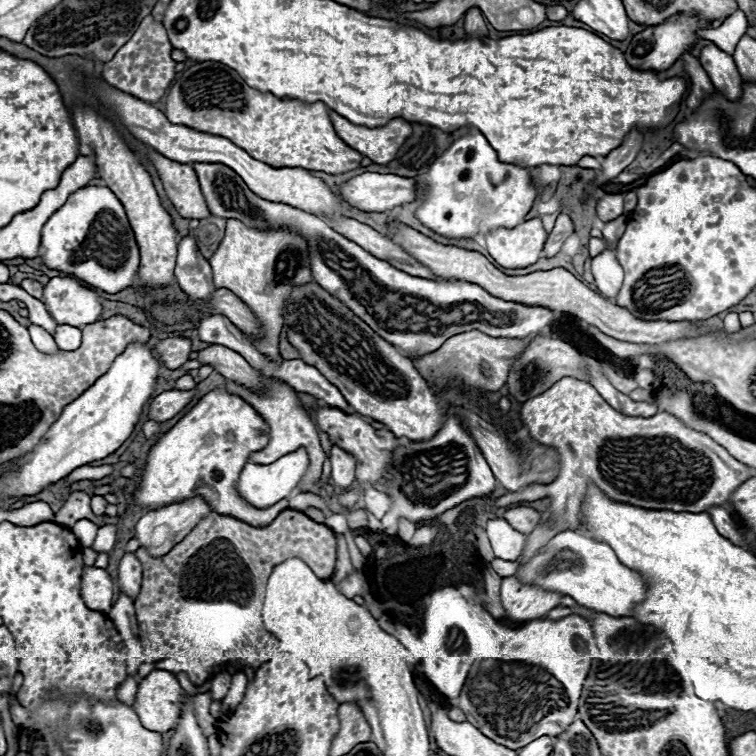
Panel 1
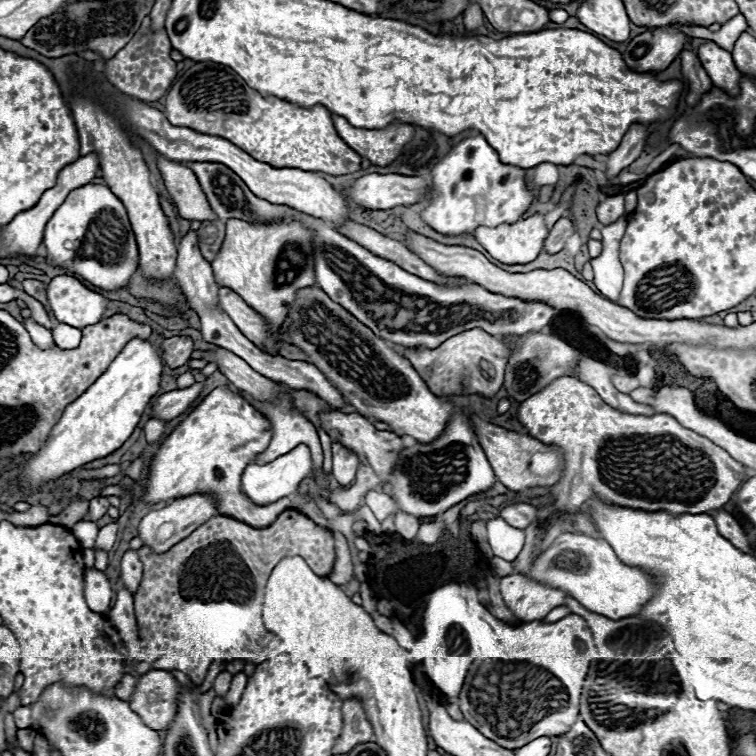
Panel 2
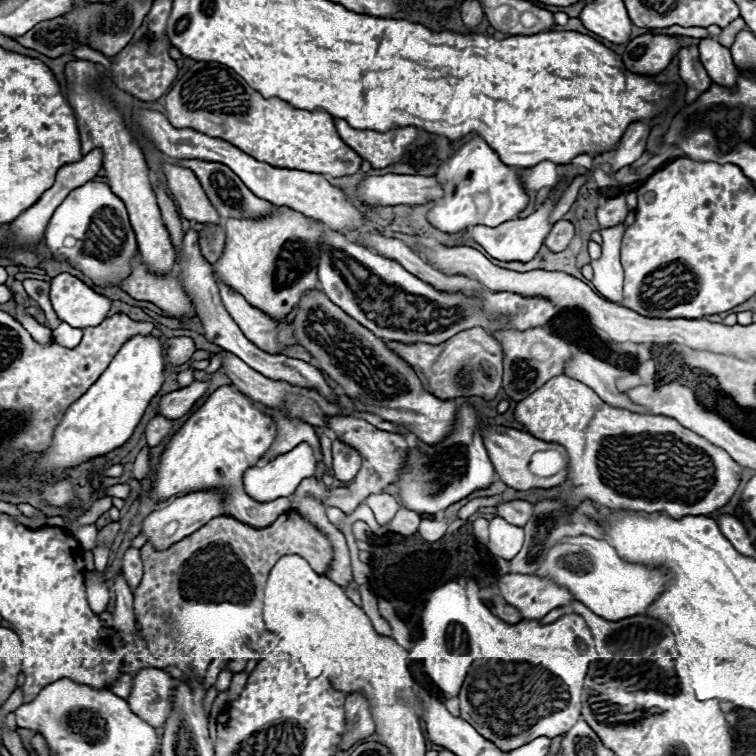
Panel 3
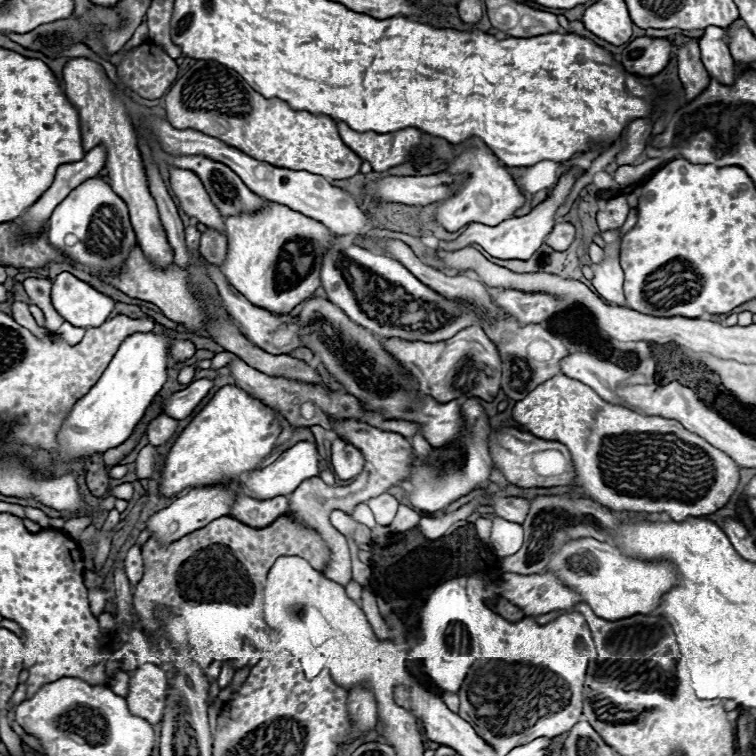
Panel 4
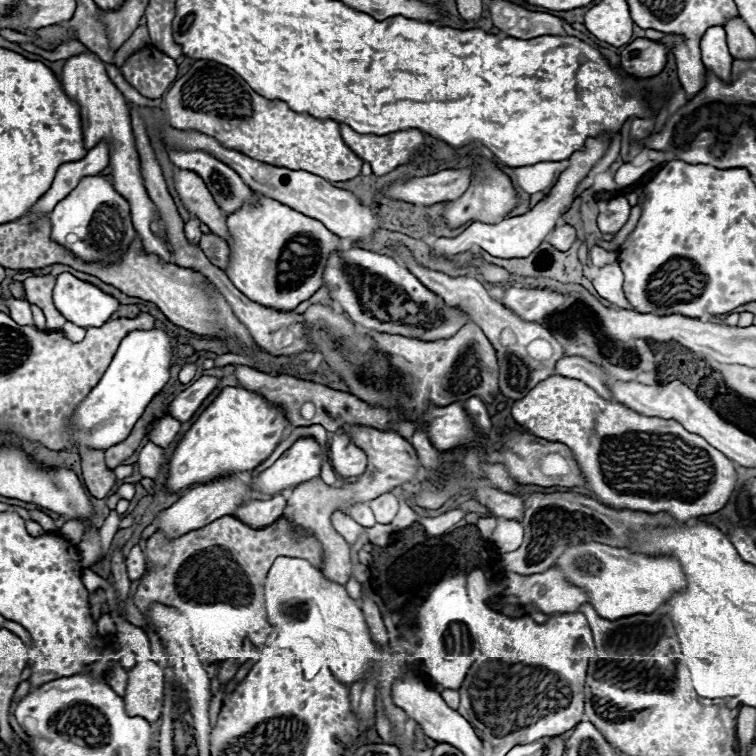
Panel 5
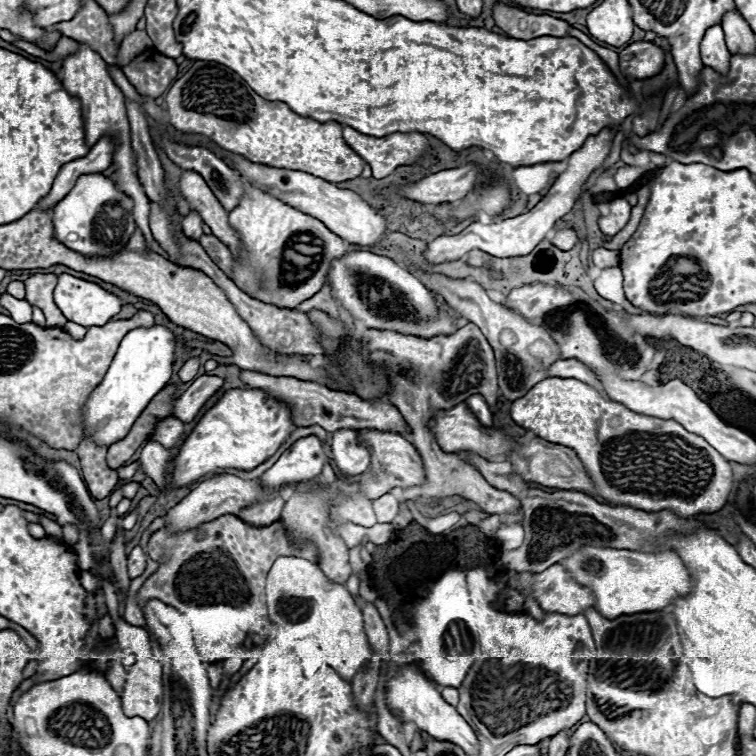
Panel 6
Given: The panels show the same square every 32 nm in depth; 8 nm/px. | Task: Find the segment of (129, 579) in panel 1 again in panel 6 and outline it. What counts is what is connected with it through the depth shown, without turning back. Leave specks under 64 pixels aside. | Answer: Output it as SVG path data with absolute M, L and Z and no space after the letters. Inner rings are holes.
M136 546L136 548L128 554L128 574L130 574L130 578L142 576L144 568L146 568L146 554L144 554L144 550L142 550L140 546Z

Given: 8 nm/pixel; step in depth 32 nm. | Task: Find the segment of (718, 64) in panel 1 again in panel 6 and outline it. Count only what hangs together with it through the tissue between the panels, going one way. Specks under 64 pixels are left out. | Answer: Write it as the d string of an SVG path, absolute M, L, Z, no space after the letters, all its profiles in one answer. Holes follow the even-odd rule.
M720 24L710 26L700 42L700 52L702 52L702 62L716 70L718 74L726 76L730 70L730 52L724 42L724 30Z

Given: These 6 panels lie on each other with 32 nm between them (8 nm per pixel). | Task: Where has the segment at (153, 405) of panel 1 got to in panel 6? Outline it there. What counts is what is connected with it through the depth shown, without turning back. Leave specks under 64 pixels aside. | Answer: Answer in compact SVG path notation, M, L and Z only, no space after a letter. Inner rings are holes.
M208 374L196 378L192 382L192 386L176 398L176 402L174 402L174 418L182 420L182 422L190 422L198 414L198 410L206 404L206 400L216 390L220 390L222 382L224 382L222 378L208 376Z

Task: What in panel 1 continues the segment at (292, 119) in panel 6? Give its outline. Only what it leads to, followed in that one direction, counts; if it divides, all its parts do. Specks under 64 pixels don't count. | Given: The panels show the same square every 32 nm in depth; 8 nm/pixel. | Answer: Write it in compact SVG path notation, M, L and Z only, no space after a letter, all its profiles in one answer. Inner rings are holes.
M198 62L182 72L182 76L174 82L166 98L166 116L174 124L184 124L194 130L224 136L232 140L238 148L248 152L252 158L272 166L272 168L304 168L326 174L342 174L354 170L362 162L362 154L352 150L346 142L338 138L328 118L328 110L322 102L302 102L302 100L282 100L272 94L264 94L256 88L250 88L236 70L228 68L220 62Z

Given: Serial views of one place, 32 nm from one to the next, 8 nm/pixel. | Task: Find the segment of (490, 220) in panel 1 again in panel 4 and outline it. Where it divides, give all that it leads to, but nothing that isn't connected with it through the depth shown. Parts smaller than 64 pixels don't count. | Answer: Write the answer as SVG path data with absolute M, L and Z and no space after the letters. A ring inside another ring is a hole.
M474 140L470 146L466 146L442 172L464 176L464 182L462 182L464 186L460 188L460 192L456 192L450 198L440 200L432 216L432 220L448 232L456 232L476 222L486 224L486 226L498 226L500 222L514 218L516 210L520 210L526 202L524 194L520 192L514 180L514 174L480 140ZM476 190L486 190L486 192L476 192Z

